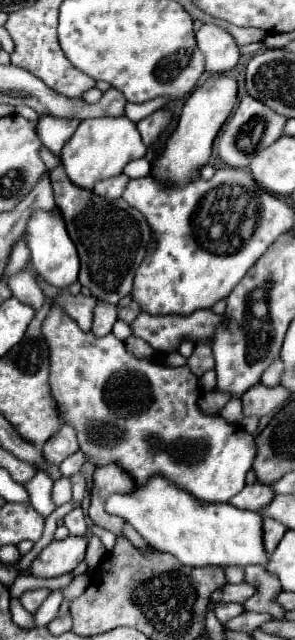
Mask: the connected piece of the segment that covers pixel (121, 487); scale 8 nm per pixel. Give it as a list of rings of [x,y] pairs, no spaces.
[[[109,464],[109,466],[101,466],[95,470],[93,474],[93,488],[91,488],[91,506],[89,506],[89,518],[113,532],[115,536],[123,536],[123,526],[125,526],[125,520],[119,518],[119,516],[111,516],[105,512],[105,502],[109,498],[109,494],[129,494],[133,492],[135,488],[135,482],[133,478],[123,470],[119,468],[117,464]]]

